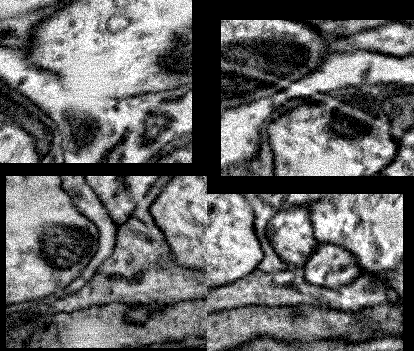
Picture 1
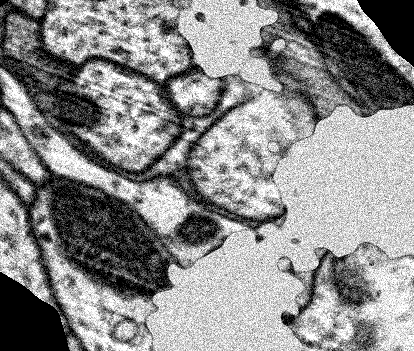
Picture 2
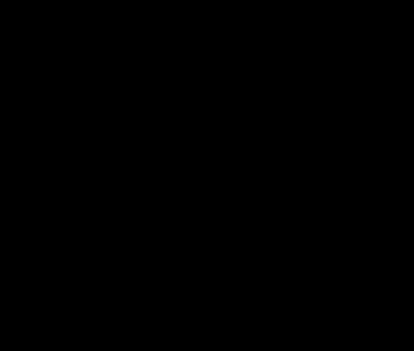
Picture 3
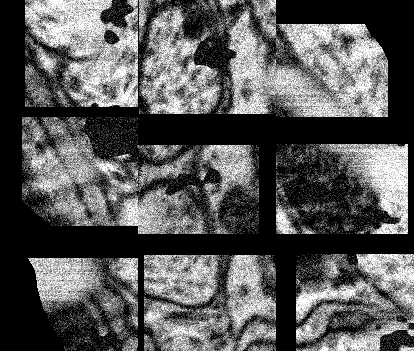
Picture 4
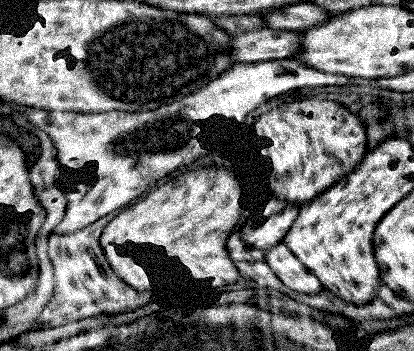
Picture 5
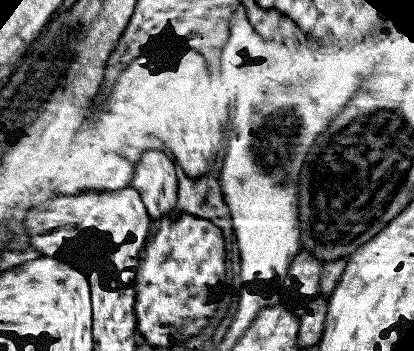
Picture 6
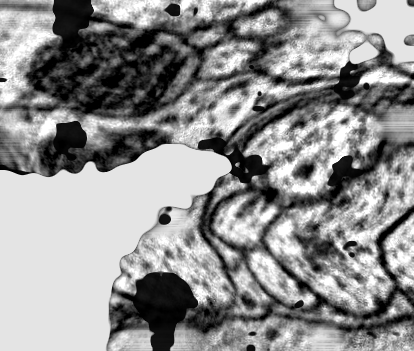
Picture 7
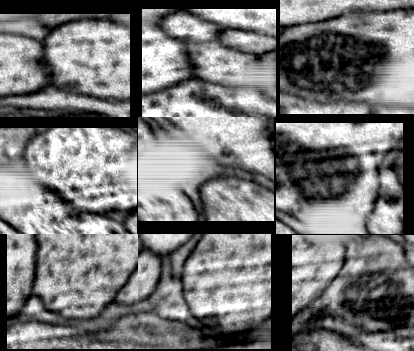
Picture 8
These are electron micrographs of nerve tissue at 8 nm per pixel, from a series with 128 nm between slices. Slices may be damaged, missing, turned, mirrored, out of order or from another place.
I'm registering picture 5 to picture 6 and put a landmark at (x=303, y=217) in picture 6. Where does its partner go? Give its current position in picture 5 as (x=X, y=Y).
(x=189, y=79)

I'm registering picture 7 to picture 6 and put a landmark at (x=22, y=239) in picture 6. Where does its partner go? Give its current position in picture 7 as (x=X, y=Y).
(x=387, y=300)

